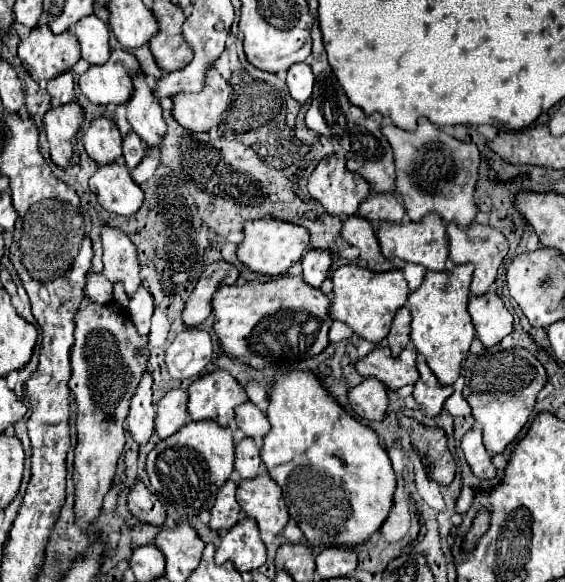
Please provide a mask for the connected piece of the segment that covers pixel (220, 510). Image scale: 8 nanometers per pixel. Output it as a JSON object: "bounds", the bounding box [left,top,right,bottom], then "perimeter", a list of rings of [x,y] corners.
{"bounds":[210,479,240,531],"perimeter":[[[228,479],[220,487],[220,491],[216,495],[216,503],[214,503],[210,513],[212,513],[210,529],[216,529],[216,531],[230,529],[238,521],[240,507],[236,503],[236,483],[232,479]]]}

